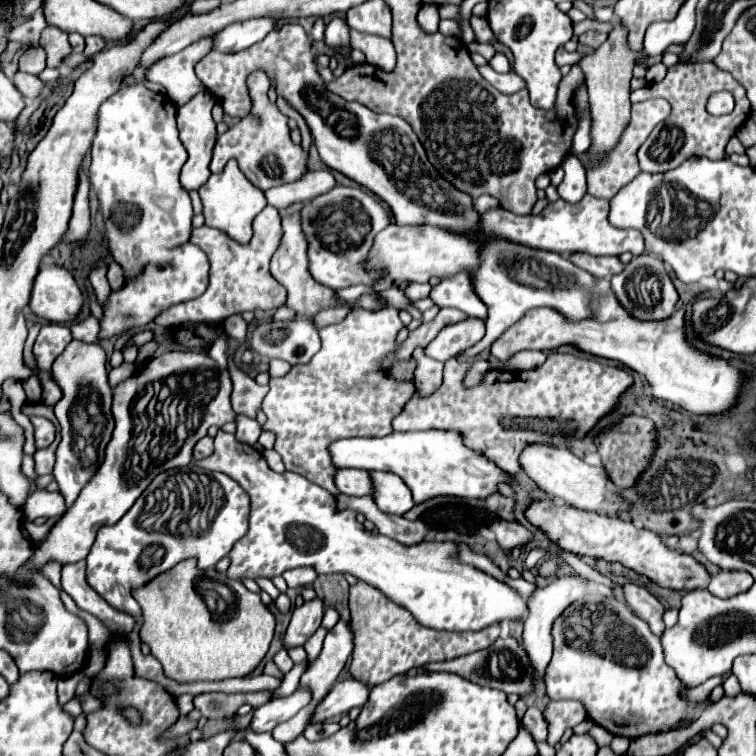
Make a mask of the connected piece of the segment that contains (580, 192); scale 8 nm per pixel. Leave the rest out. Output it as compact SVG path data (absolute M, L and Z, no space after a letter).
M568 156L562 168L566 176L558 186L560 198L566 202L580 202L580 198L586 194L586 174L582 164L574 156Z

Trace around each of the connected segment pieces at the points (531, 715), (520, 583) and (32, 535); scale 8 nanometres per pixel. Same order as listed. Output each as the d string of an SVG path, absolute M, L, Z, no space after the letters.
M528 708L522 722L532 732L534 740L546 740L548 738L548 722L538 708Z
M502 576L502 582L508 582L508 586L512 586L516 592L520 592L522 598L526 598L528 594L532 594L532 590L536 588L536 586L528 584L524 578L520 578L520 580L512 580L510 576Z
M48 518L44 524L36 525L33 522L24 522L22 526L22 533L30 542L38 543L45 539L46 534L50 532L50 528L56 524L58 518Z

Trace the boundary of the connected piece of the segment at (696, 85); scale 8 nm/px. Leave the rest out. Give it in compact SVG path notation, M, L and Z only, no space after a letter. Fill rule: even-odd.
M710 62L672 66L672 68L668 68L668 74L664 80L648 82L644 88L634 90L630 96L632 102L644 102L650 98L664 98L672 106L672 112L666 118L664 126L654 128L652 134L646 138L646 142L638 150L640 168L650 174L668 172L668 170L680 166L692 154L706 156L706 158L724 158L726 156L724 148L726 148L728 140L736 134L738 126L744 124L744 120L748 118L748 112L750 112L748 98L744 96L744 88L728 72L712 66ZM722 90L728 90L734 94L736 106L734 106L732 114L712 116L706 110L706 102L714 92L722 92Z

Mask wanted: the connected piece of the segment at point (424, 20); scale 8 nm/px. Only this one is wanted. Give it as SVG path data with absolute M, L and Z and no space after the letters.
M422 6L418 12L418 24L426 30L426 32L438 32L438 8L436 6Z

